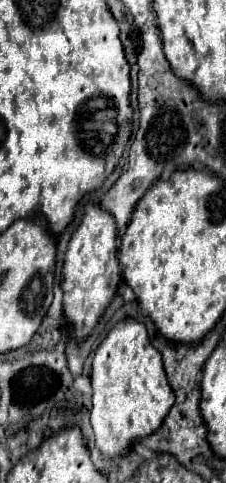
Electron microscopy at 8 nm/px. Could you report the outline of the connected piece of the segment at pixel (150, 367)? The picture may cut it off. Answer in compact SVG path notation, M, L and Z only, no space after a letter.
M130 317L116 323L98 345L90 379L94 389L90 423L96 435L96 447L106 459L126 453L134 439L154 433L174 403L174 391L168 385L162 355L148 341L144 323Z

